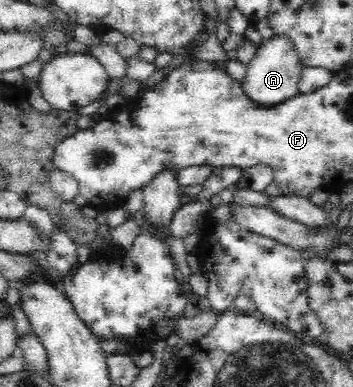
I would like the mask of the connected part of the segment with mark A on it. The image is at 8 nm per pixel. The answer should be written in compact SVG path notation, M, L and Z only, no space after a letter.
M273 35L264 39L257 47L252 62L247 64L247 69L241 81L244 94L259 108L276 108L301 92L298 90L303 64L297 55L293 44L285 36Z

